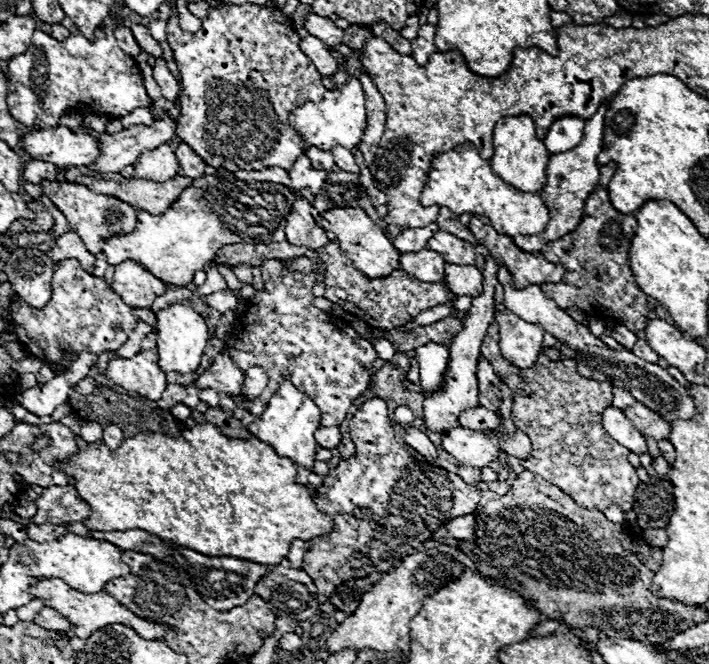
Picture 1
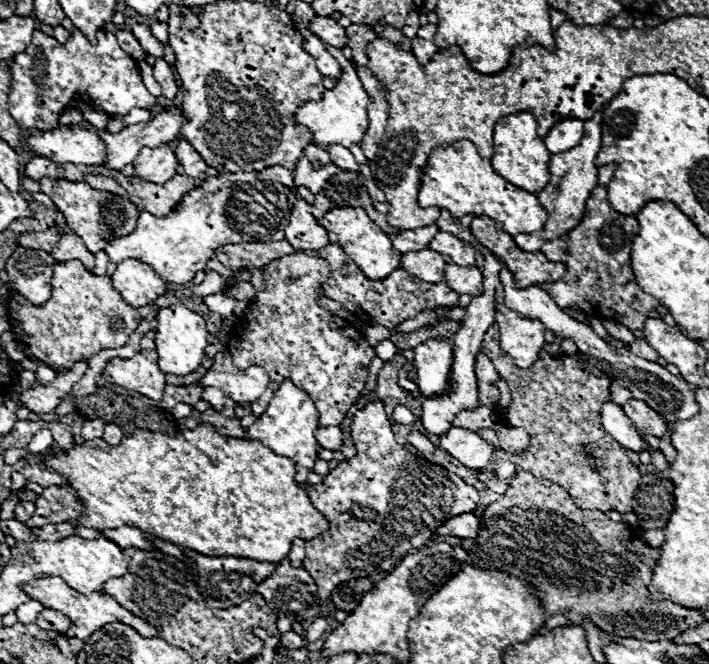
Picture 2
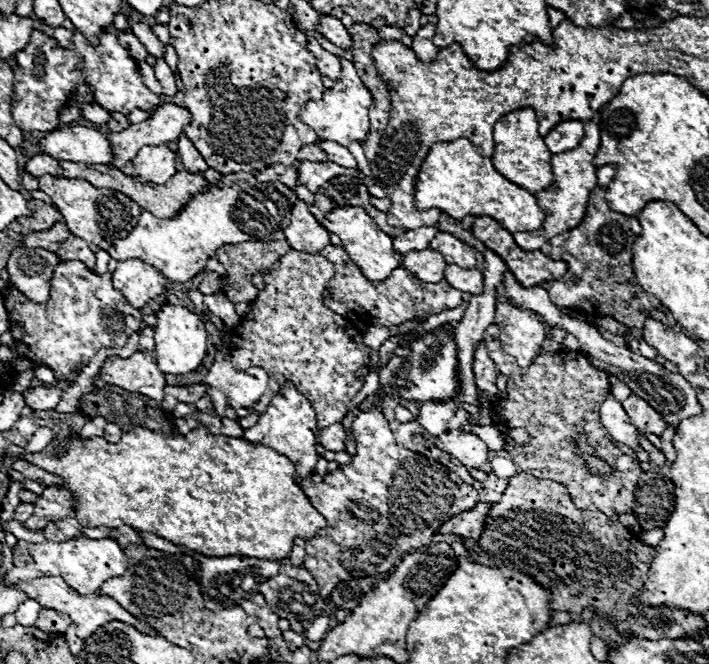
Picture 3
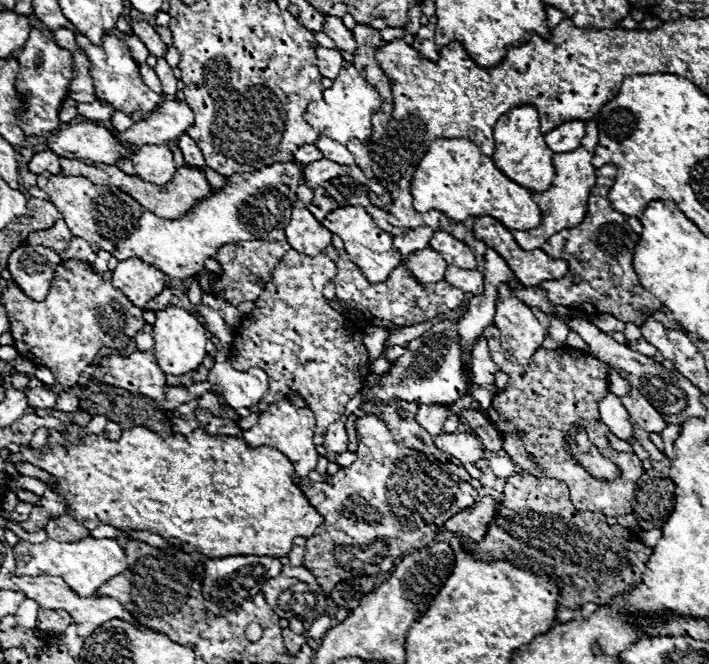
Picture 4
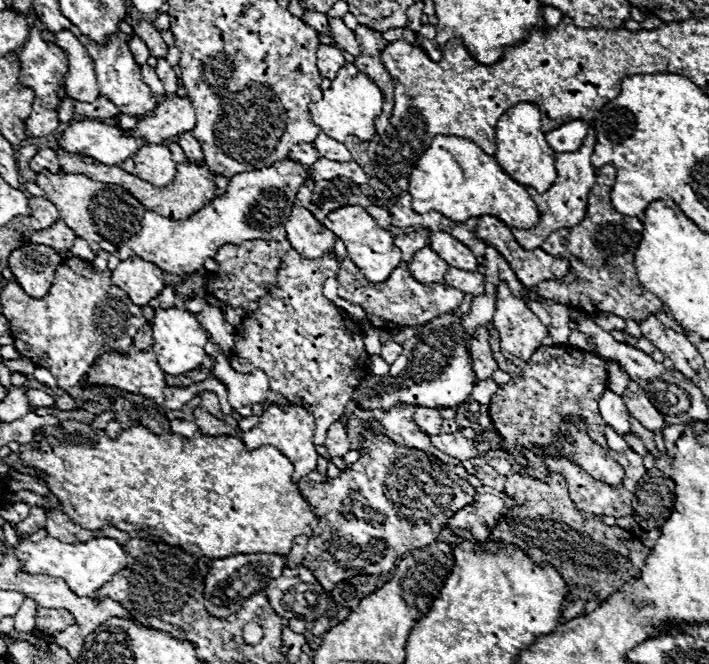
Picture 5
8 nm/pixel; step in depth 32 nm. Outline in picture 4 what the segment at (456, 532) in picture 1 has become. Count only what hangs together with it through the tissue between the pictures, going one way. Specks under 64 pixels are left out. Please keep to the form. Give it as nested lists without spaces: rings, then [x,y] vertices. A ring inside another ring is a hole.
[[[484,496],[478,500],[478,504],[466,508],[464,512],[458,512],[452,520],[448,520],[442,530],[450,530],[450,532],[460,530],[472,540],[480,542],[486,536],[492,516],[496,516],[496,508],[500,508],[500,500],[494,500],[492,496]]]

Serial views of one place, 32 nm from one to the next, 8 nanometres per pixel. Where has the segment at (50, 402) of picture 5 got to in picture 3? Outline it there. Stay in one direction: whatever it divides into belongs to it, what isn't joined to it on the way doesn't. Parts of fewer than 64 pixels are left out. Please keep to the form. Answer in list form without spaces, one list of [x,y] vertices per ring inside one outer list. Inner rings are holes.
[[[56,382],[54,386],[38,386],[38,388],[28,388],[24,392],[26,406],[32,410],[54,410],[56,404],[60,402],[60,394],[66,392],[68,384]]]

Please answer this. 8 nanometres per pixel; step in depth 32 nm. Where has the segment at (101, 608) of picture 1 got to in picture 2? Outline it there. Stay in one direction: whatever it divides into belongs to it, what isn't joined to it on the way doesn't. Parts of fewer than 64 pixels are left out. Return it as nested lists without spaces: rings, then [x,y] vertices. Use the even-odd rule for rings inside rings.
[[[50,576],[50,578],[40,578],[40,580],[32,580],[28,584],[24,584],[24,590],[28,592],[30,598],[34,600],[40,600],[44,608],[54,608],[62,614],[66,614],[74,626],[78,626],[78,638],[86,640],[92,632],[96,632],[98,628],[102,628],[104,624],[110,624],[110,622],[122,622],[122,624],[128,624],[132,626],[134,630],[138,630],[142,636],[160,636],[160,632],[150,626],[148,622],[140,620],[138,616],[134,616],[132,612],[128,612],[126,608],[122,608],[112,596],[106,596],[106,594],[100,594],[100,592],[94,592],[94,594],[80,594],[76,592],[74,588],[70,588],[64,580],[60,580],[58,576]]]

